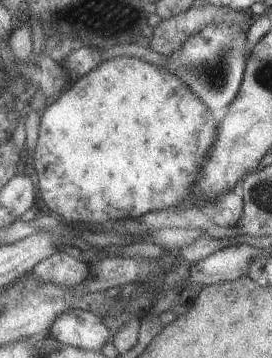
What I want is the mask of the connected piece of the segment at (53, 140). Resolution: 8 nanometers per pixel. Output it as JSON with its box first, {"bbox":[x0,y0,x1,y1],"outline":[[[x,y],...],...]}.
{"bbox":[32,56,217,226],"outline":[[[117,56],[113,59],[104,59],[88,73],[79,76],[70,87],[58,93],[55,100],[46,106],[39,120],[37,131],[37,145],[32,156],[36,181],[38,181],[38,193],[40,193],[40,205],[42,210],[52,213],[69,224],[94,224],[100,226],[108,222],[126,218],[136,218],[148,211],[160,211],[179,205],[192,191],[193,186],[201,175],[201,168],[205,159],[209,156],[211,144],[217,136],[217,123],[212,118],[211,111],[205,107],[201,99],[198,99],[190,88],[181,82],[179,77],[171,74],[162,66],[155,66],[140,58]]]}

